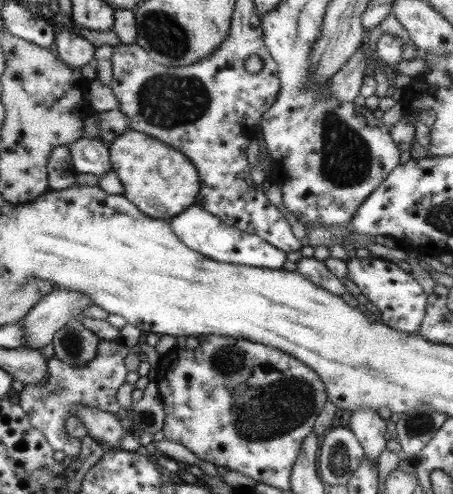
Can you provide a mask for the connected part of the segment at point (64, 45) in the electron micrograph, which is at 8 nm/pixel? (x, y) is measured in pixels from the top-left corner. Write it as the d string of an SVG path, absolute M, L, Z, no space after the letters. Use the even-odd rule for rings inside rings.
M55 31L54 40L51 49L58 59L60 59L68 68L78 68L93 63L93 54L95 47L84 37L70 32Z

